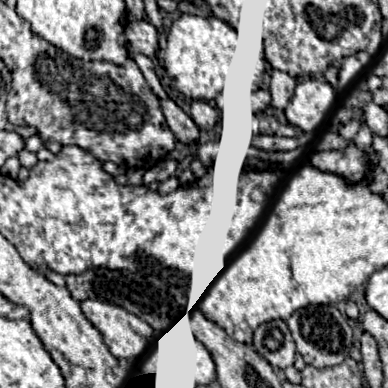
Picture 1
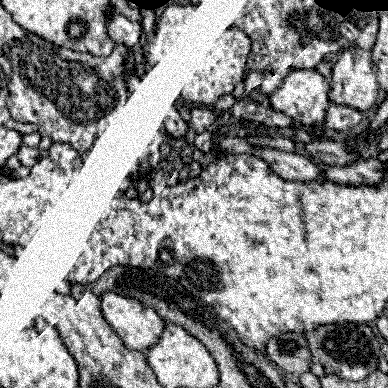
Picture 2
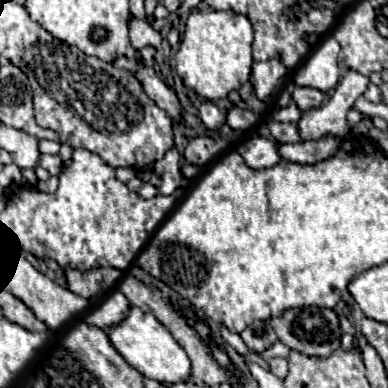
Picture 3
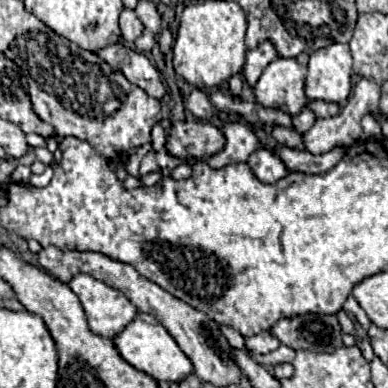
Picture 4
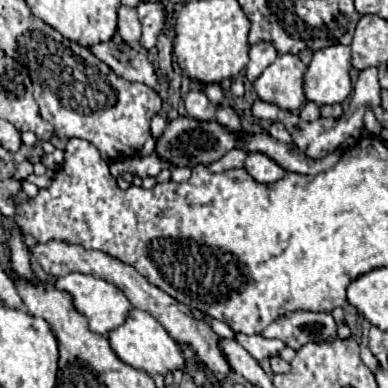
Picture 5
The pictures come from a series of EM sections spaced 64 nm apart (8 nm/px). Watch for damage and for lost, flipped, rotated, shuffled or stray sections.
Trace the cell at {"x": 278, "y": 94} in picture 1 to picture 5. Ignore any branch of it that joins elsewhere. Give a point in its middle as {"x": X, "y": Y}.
{"x": 262, "y": 55}

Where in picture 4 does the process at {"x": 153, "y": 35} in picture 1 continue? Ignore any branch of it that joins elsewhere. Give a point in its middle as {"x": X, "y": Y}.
{"x": 132, "y": 28}

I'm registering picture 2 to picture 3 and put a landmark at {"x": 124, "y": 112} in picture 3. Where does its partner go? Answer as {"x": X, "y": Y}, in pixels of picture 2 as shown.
{"x": 96, "y": 99}

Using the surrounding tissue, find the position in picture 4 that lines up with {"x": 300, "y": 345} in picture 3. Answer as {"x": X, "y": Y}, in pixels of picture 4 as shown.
{"x": 307, "y": 351}

